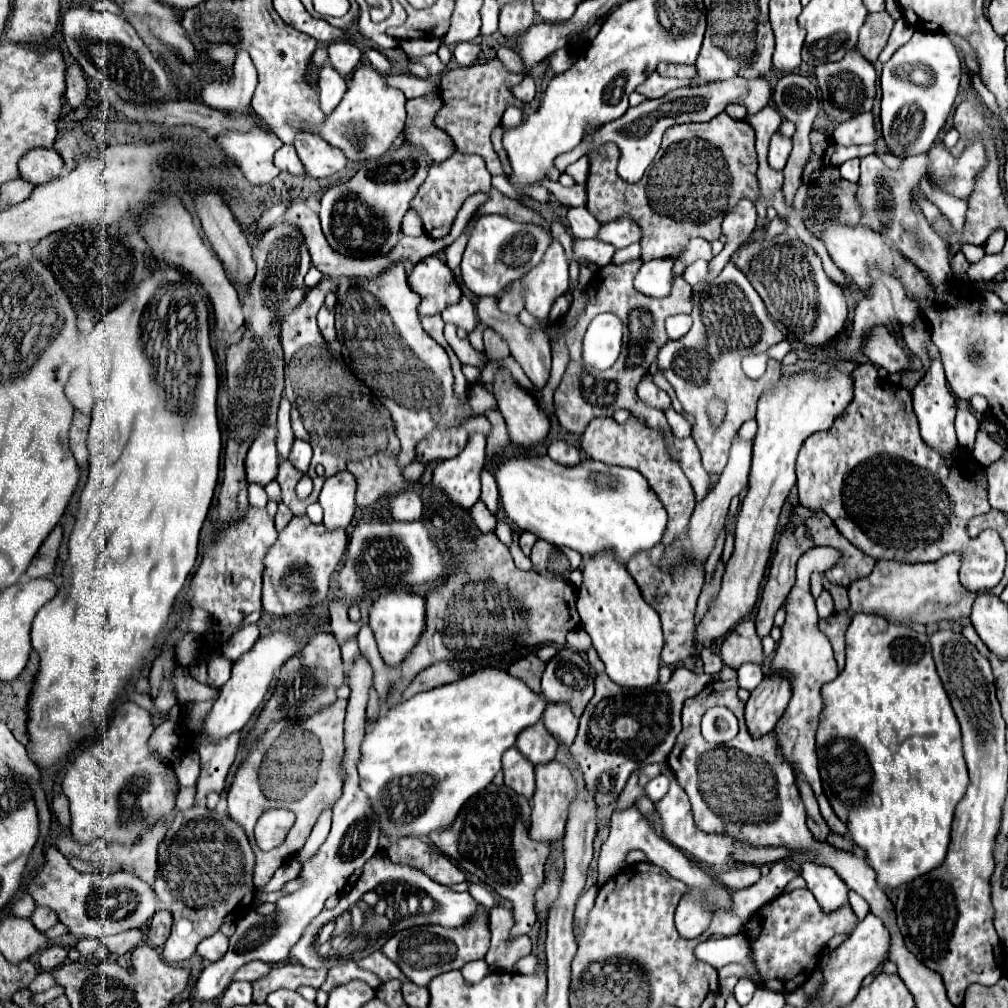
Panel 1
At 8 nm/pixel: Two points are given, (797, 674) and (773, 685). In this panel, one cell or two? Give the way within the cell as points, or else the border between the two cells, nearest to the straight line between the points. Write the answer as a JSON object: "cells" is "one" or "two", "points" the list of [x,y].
{"cells":"two","points":[[772,673],[787,676],[792,689],[790,703],[774,730]]}

